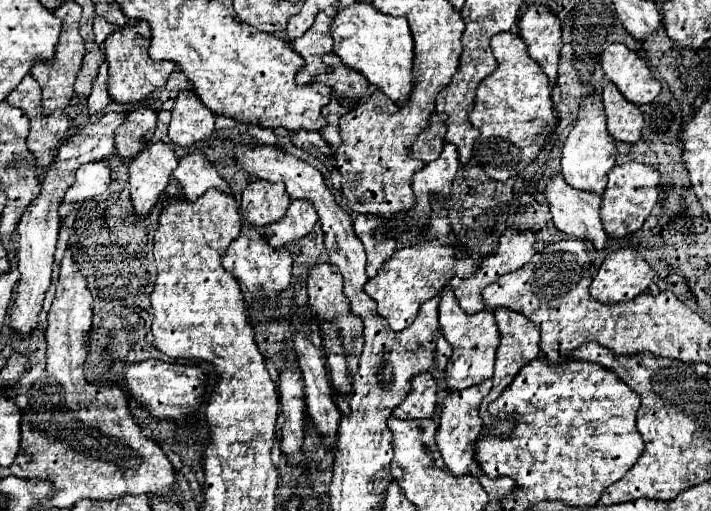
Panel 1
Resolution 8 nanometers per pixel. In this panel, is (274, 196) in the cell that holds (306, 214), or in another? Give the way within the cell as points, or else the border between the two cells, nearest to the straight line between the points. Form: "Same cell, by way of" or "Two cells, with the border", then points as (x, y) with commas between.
Two cells, with the border (262, 229), (266, 225), (269, 225), (270, 223), (275, 223), (277, 220), (280, 220), (285, 215), (285, 212), (288, 210), (291, 200)

